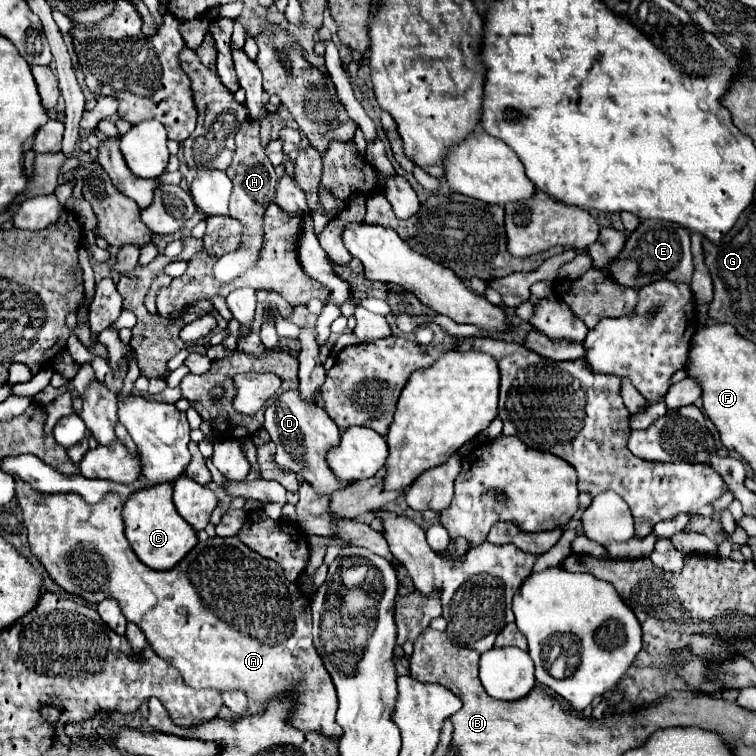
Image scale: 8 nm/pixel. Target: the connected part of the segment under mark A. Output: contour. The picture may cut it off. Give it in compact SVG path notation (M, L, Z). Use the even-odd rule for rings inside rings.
M16 480L16 484L16 498L24 512L30 550L62 590L76 594L90 604L114 598L120 604L122 614L146 634L152 650L180 670L188 686L196 690L216 688L220 692L240 688L256 704L264 704L290 690L296 696L296 708L290 716L290 722L296 728L332 736L342 734L342 728L334 720L336 690L312 644L310 598L304 596L294 582L286 580L276 562L248 550L238 536L214 536L208 542L198 542L172 570L150 570L136 558L124 536L122 504L116 496L108 496L108 500L102 500L100 504L88 504L76 494L38 494L22 480ZM190 560L196 560L196 590L194 580L190 578L194 576L194 564Z

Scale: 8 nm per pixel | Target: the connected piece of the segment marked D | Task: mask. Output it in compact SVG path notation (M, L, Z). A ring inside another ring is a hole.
M286 390L266 408L264 428L268 430L272 442L278 448L276 450L278 466L290 468L302 480L308 480L316 488L316 492L326 494L326 496L330 496L336 488L346 486L346 484L340 484L332 476L332 472L326 464L326 450L340 442L340 428L332 422L332 418L316 402L312 404L312 402L304 400L298 390Z

